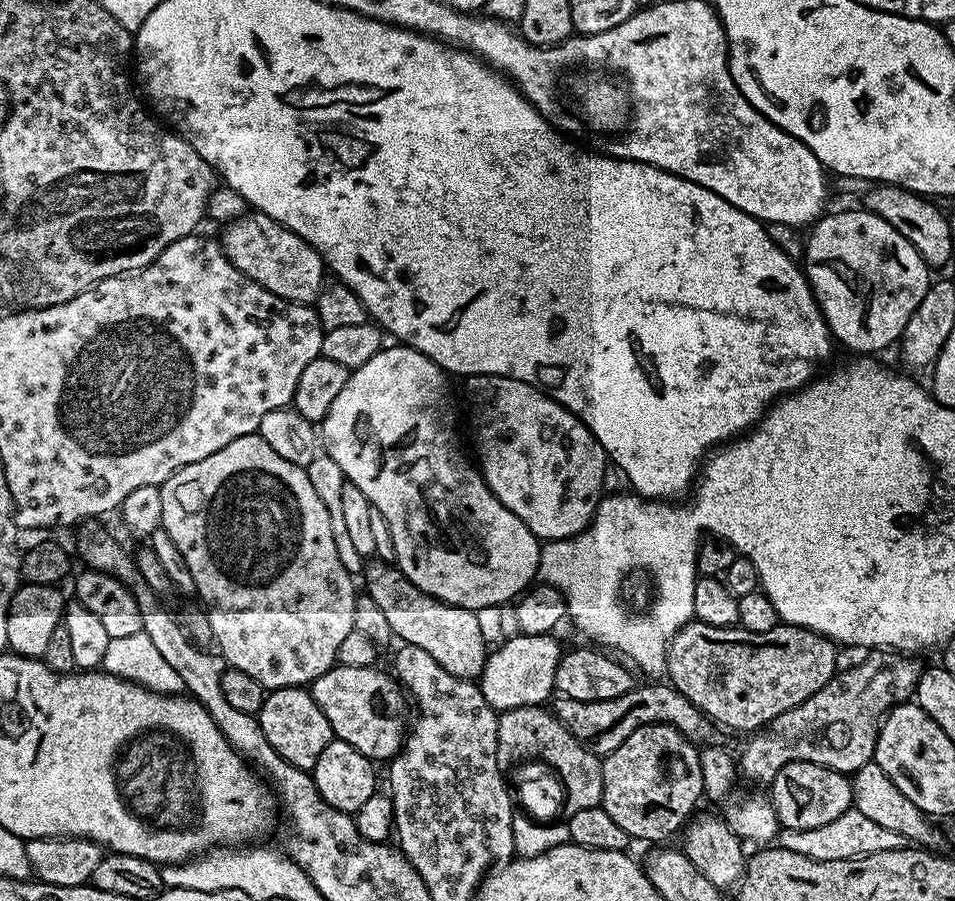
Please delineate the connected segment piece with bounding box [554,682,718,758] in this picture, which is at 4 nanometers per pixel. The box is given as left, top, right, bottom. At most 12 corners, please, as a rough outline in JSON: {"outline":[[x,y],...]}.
{"outline":[[668,682],[602,702],[557,699],[556,717],[609,756],[634,730],[669,724],[697,746],[715,732]]}

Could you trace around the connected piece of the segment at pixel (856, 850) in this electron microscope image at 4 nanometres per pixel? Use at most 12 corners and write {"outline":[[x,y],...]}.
{"outline":[[849,808],[812,830],[781,828],[777,845],[815,861],[907,847]]}

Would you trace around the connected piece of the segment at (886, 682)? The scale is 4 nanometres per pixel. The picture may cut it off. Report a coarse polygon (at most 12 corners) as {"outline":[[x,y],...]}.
{"outline":[[872,650],[778,714],[738,756],[771,785],[790,762],[851,774],[913,699],[919,659]]}

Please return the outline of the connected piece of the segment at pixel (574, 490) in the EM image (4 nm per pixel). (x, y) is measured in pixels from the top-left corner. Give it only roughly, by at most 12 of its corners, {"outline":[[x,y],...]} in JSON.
{"outline":[[470,376],[486,486],[541,542],[585,531],[608,453],[534,384]]}

